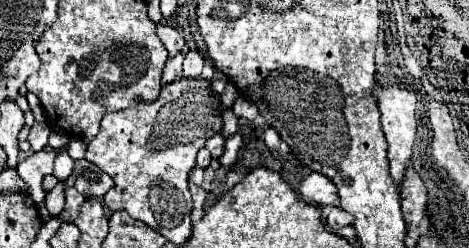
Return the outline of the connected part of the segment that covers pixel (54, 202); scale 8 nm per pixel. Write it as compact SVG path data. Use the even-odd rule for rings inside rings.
M58 181L56 186L47 193L44 203L51 217L59 215L65 204L64 182Z

